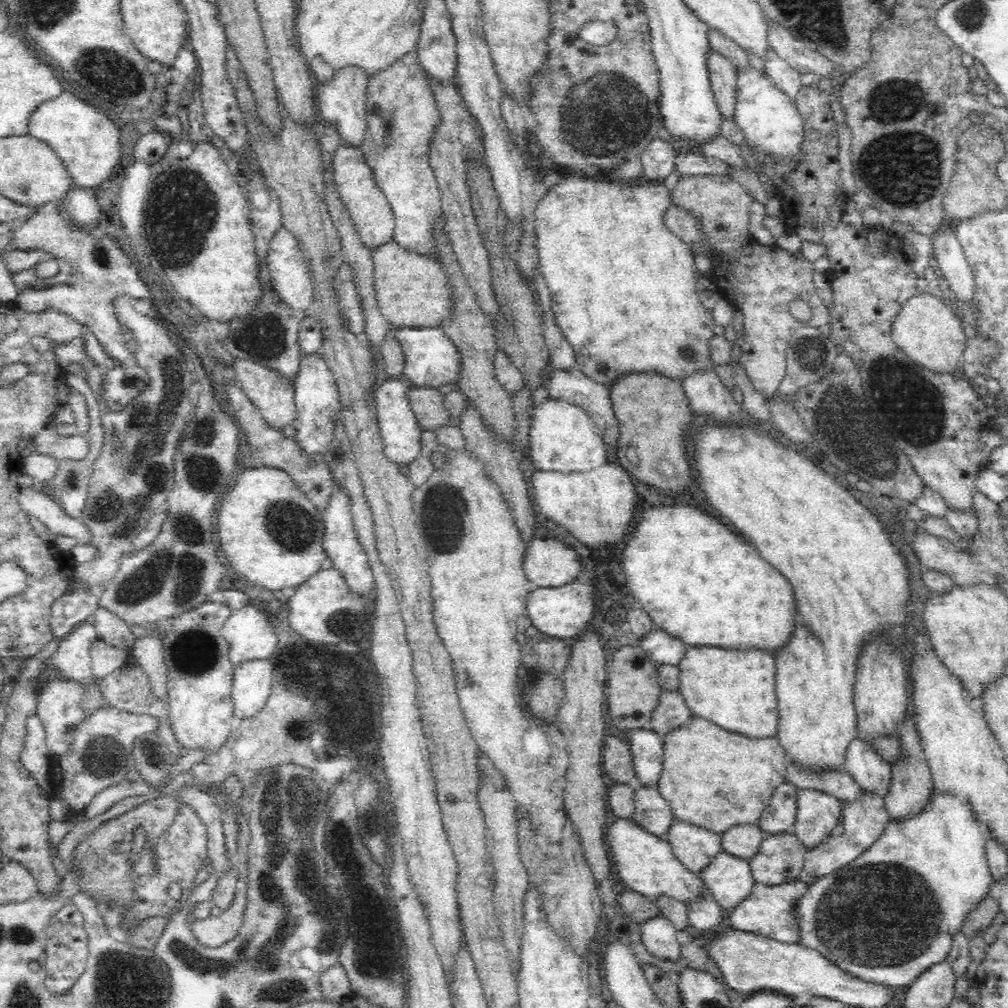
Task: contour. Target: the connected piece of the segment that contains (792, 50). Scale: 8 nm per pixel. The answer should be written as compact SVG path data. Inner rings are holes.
M766 18L764 24L766 24L764 26L766 28L766 42L770 44L770 48L776 50L776 54L780 58L788 60L794 70L798 70L800 74L820 76L822 80L828 80L828 82L834 78L834 82L840 86L846 84L848 74L840 68L840 64L836 64L830 58L808 48L786 26L782 26L770 18Z

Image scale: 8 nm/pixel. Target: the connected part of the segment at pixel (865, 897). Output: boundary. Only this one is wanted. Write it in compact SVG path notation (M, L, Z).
M936 782L930 786L926 804L918 812L894 816L886 822L884 832L850 864L820 876L810 884L804 896L794 906L796 916L796 942L808 948L836 968L862 984L898 988L918 980L926 968L948 958L952 934L962 928L964 916L976 906L978 900L990 896L990 862L986 852L984 828L978 820L970 800L940 790Z

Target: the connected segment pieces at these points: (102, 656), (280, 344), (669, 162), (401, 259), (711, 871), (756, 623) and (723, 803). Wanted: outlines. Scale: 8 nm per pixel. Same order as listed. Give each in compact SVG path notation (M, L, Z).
M94 638L88 646L88 654L90 654L90 670L96 676L96 680L102 680L104 676L116 672L118 668L122 668L122 664L142 668L142 664L138 662L138 656L126 654L124 650L120 650L118 646L112 646L112 642L104 638L100 640Z
M266 260L262 264L262 270L258 270L258 284L260 284L260 296L256 298L252 308L248 312L244 312L242 316L234 316L228 320L228 336L234 340L234 344L230 344L230 348L226 348L226 350L240 360L256 362L256 364L262 364L264 368L276 370L280 376L284 376L288 380L290 386L296 386L298 372L302 368L300 366L302 352L300 352L300 342L298 342L300 314L290 310L288 306L284 306L278 300L278 296L274 294L270 280L268 280Z
M660 136L642 152L642 174L648 180L664 180L674 170L674 148Z
M388 242L382 246L376 246L370 250L370 260L372 260L372 286L374 286L374 294L376 294L376 302L378 302L378 312L386 318L386 322L394 328L430 328L436 326L436 322L452 312L452 282L448 282L448 278L444 278L442 268L438 266L438 262L430 260L428 254L418 254L418 252L410 252L410 250L402 250L398 244Z
M726 850L716 852L710 864L700 870L698 878L722 910L732 910L742 898L748 896L752 884L756 882L750 872L748 858L730 854Z
M666 500L662 506L648 506L638 514L630 538L624 542L622 570L626 586L636 604L650 614L658 628L680 638L688 646L714 644L724 648L756 646L776 650L794 630L794 602L790 582L746 540L728 530L710 514Z
M690 716L686 722L662 734L662 748L664 748L664 762L660 776L656 780L656 788L670 804L674 818L710 828L716 834L722 834L726 828L734 824L756 824L774 788L786 782L784 772L786 772L788 754L780 744L778 736L746 736L742 732L728 730L702 716Z

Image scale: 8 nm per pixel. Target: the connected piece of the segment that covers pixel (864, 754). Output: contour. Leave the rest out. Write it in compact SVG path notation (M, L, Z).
M854 736L846 744L842 768L864 788L876 790L882 798L890 788L890 766L884 756L880 756L866 740Z

